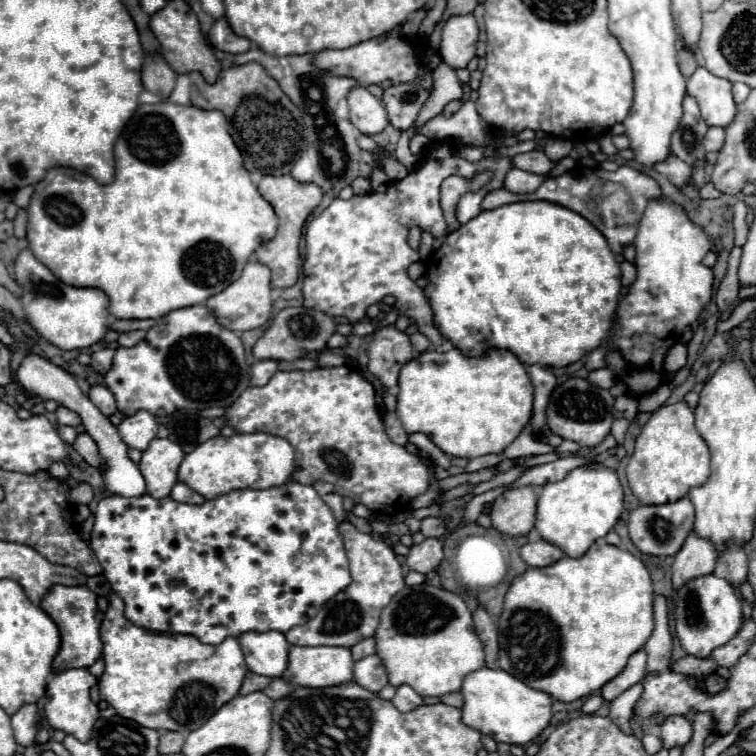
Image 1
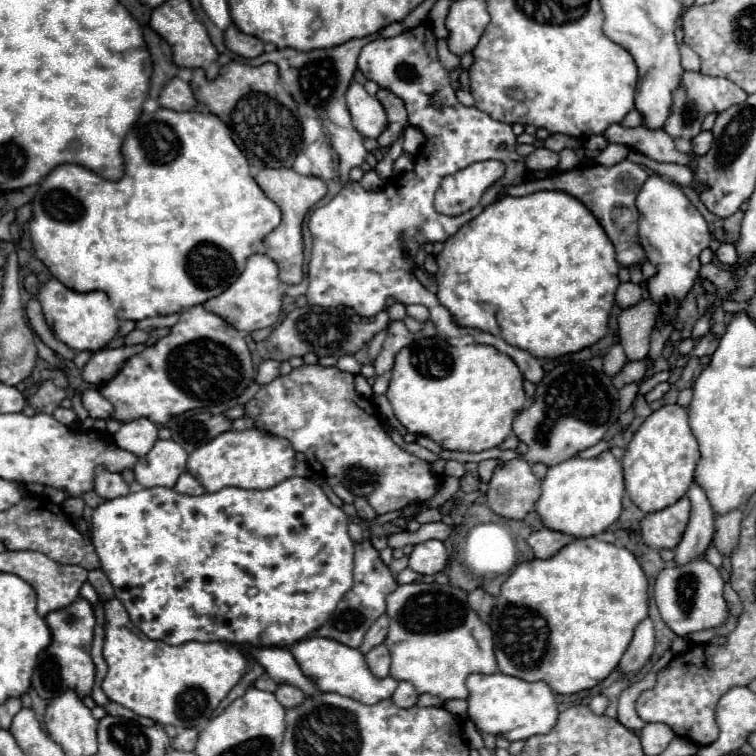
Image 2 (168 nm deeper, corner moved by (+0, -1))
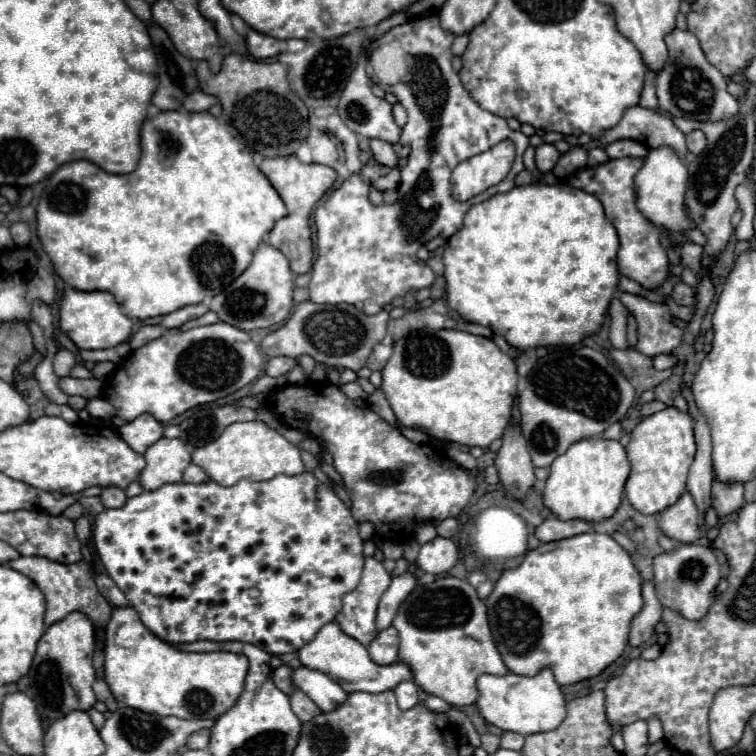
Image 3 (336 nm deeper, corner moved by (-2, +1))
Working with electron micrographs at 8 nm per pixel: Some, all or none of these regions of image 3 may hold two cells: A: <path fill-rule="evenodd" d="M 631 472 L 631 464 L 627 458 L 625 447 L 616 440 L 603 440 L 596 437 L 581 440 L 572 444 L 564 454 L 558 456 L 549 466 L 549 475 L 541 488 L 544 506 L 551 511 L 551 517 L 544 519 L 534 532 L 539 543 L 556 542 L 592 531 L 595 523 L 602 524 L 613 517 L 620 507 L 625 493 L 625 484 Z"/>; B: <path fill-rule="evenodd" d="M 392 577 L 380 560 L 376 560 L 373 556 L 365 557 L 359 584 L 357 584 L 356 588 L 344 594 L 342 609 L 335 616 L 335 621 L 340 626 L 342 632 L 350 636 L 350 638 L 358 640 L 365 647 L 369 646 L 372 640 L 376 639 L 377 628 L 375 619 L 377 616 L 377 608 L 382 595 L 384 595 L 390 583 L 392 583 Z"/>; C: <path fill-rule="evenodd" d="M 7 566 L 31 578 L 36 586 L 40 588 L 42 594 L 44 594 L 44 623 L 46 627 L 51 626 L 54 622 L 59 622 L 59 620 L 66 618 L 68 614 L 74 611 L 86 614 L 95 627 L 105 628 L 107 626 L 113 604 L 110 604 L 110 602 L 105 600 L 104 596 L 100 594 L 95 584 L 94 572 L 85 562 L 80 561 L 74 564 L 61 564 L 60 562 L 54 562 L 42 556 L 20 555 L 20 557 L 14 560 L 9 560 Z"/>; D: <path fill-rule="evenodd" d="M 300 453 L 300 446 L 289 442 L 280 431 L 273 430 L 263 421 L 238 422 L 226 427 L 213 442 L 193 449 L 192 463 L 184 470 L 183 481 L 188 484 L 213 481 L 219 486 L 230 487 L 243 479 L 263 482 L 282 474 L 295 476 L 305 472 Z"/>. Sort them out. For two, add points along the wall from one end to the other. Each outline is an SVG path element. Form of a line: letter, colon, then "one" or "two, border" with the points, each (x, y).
A: two, border (551, 515), (553, 514), (562, 520), (583, 519), (592, 525)
B: one
C: one
D: two, border (192, 463), (201, 467), (209, 480)

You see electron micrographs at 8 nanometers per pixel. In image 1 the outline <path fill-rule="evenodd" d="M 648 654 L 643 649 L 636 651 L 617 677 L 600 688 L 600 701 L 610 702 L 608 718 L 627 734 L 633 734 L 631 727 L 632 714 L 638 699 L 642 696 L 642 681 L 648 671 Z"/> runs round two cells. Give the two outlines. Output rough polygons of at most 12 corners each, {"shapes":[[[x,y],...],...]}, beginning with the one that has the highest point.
{"shapes":[[[644,649],[632,654],[622,673],[599,689],[612,702],[649,669]],[[640,682],[610,702],[607,717],[633,734],[632,714],[642,696]]]}

